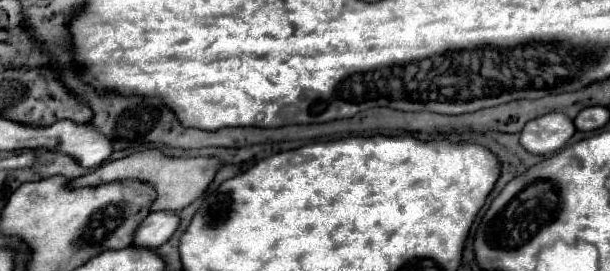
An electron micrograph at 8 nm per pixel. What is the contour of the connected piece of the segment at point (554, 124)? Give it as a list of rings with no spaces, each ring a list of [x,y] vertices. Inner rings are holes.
[[[547,113],[529,121],[521,131],[521,145],[533,155],[549,155],[565,147],[573,137],[575,125],[563,113]]]

